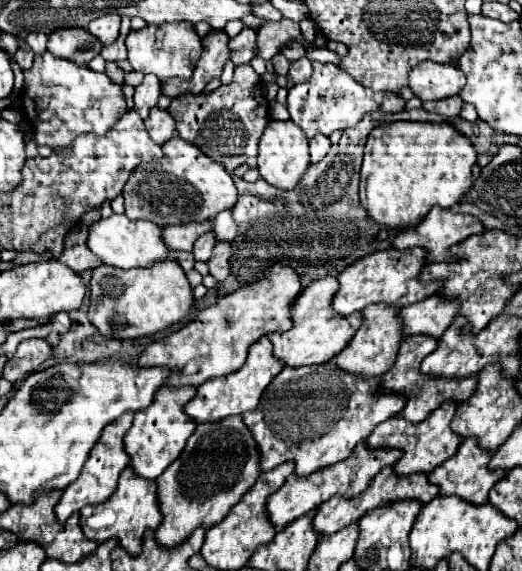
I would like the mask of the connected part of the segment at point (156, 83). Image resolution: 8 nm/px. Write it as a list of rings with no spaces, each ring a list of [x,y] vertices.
[[[146,74],[134,94],[134,110],[140,114],[140,118],[148,116],[148,112],[156,106],[158,96],[160,96],[160,80],[154,74]]]

